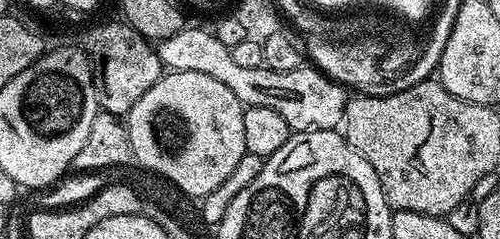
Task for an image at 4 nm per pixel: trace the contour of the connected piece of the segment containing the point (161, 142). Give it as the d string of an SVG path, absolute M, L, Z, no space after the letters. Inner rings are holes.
M204 72L163 73L162 79L124 116L134 162L143 171L168 179L193 200L216 188L244 156L244 107L230 89Z

